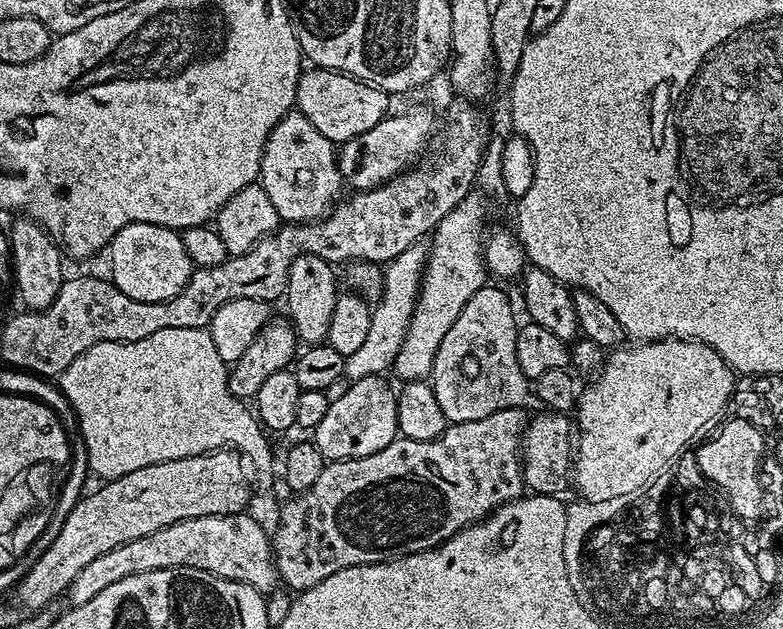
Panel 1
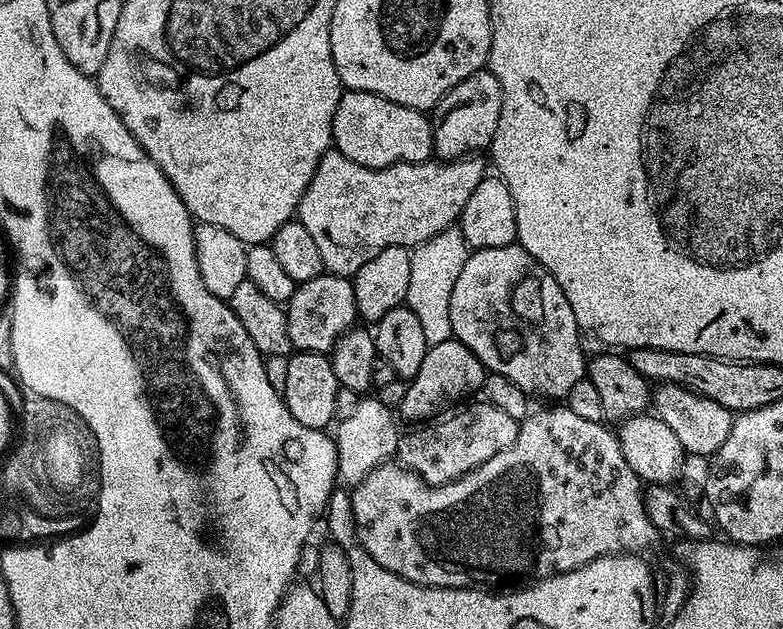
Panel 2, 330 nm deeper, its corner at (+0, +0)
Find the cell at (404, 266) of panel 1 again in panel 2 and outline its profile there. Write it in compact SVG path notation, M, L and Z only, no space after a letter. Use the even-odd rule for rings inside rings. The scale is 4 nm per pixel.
M456 226L442 230L425 244L411 249L410 290L406 307L414 310L429 346L453 339L450 326L450 294L454 294L454 282L458 282L458 274L462 274L462 266L466 266L469 251L466 238Z

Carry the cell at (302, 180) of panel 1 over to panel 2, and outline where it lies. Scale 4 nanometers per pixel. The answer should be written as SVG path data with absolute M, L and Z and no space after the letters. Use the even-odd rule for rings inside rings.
M329 150L318 162L306 194L302 194L298 209L298 221L314 238L318 251L322 253L325 269L334 276L355 276L374 254L382 254L390 246L414 249L425 244L442 230L453 227L459 221L470 194L486 175L485 157L480 154L462 156L458 160L437 162L429 158L423 164L392 164L389 168L367 168L358 166L346 154Z

